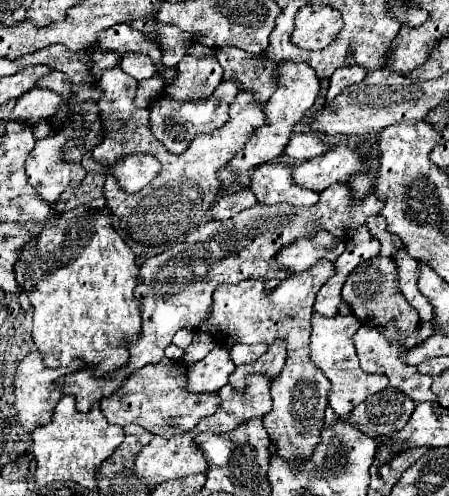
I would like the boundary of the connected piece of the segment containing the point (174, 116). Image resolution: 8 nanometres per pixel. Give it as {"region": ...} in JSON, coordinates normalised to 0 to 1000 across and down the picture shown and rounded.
{"region":[[[494,161],[490,173],[459,202],[445,202],[445,206],[383,202],[374,194],[361,194],[343,202],[343,210],[334,214],[334,262],[370,294],[374,306],[405,310],[437,270],[454,270],[454,266],[472,270],[508,242],[508,210],[526,194],[526,185],[530,185],[530,173],[521,165]]]}

